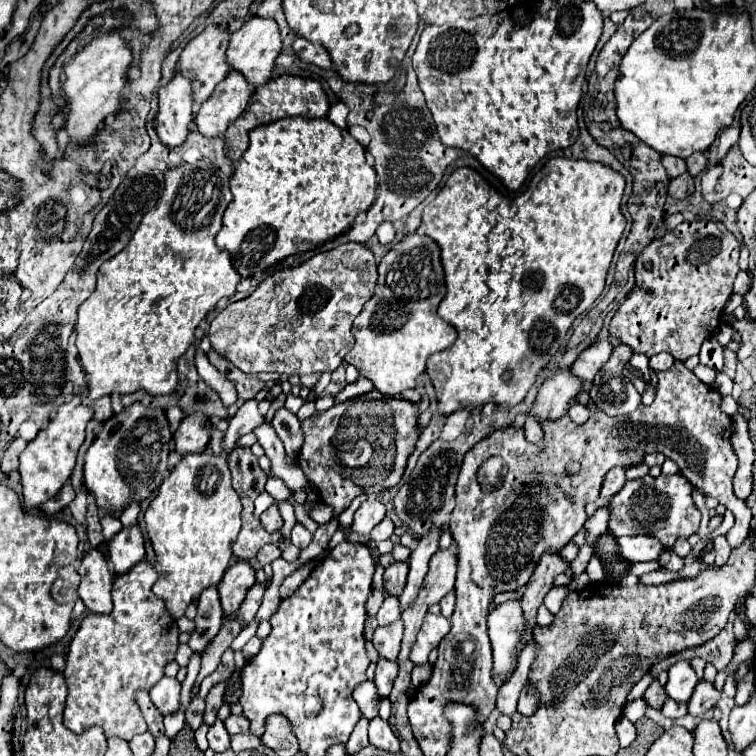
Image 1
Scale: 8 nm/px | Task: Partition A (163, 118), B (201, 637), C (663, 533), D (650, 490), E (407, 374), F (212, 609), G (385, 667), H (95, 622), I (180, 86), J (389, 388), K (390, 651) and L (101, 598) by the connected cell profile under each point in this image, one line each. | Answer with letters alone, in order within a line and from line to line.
A I
B F
C D
E J
G
H
K
L

